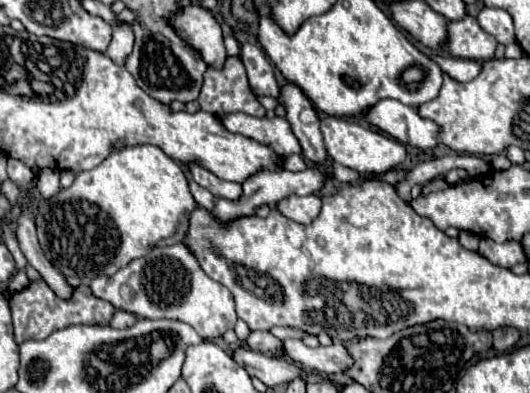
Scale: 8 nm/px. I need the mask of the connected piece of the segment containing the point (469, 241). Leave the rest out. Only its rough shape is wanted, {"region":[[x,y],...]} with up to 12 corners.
{"region":[[461,231],[457,239],[465,249],[477,251],[479,237]]}

